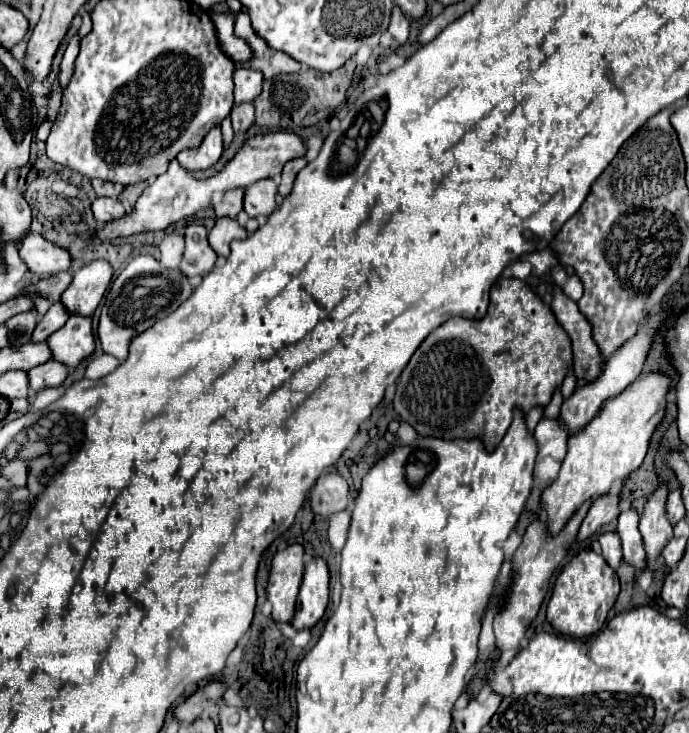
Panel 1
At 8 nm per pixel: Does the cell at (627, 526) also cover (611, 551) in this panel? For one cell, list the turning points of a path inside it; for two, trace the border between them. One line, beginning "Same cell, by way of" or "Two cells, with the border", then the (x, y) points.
Two cells, with the border (615, 531), (617, 531), (621, 538), (623, 559)

